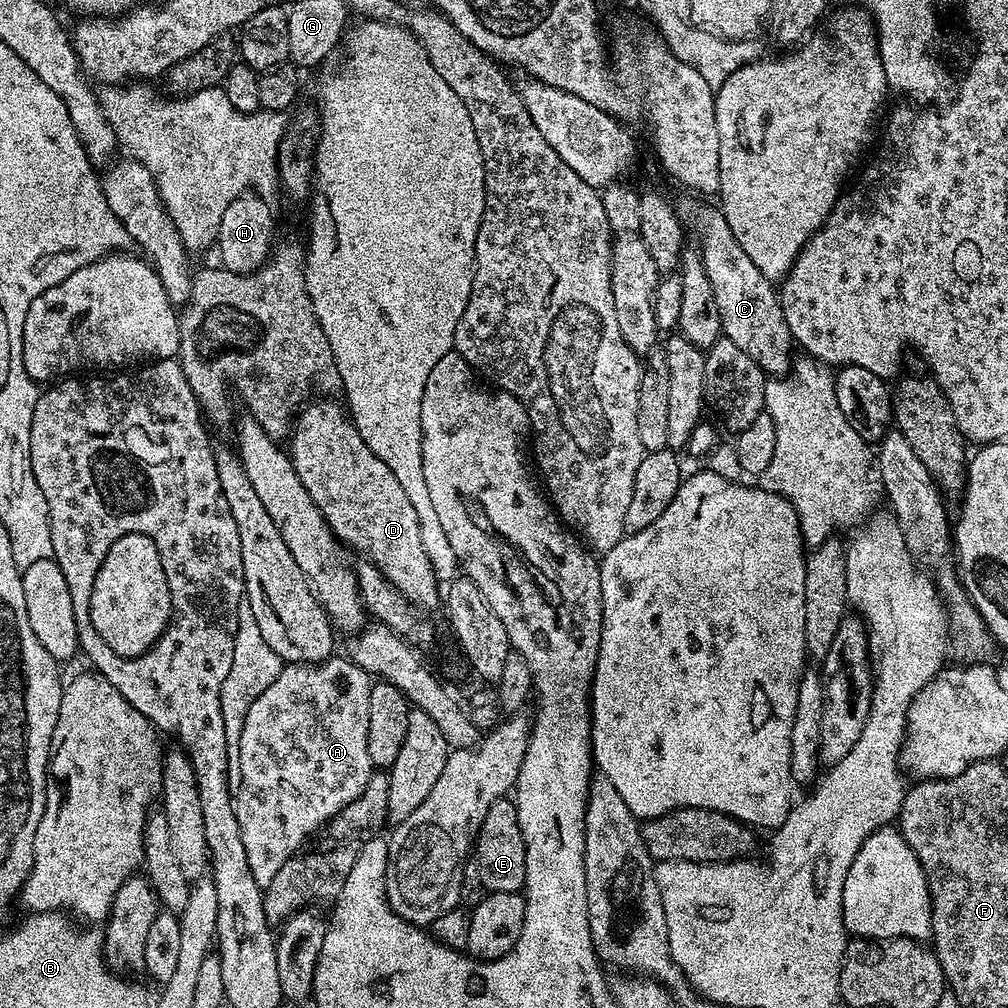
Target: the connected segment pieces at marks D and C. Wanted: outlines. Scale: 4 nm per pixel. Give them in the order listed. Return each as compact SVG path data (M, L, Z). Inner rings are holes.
M316 398L299 409L294 420L294 431L290 436L290 455L294 470L298 478L302 478L306 494L314 498L314 506L318 506L337 540L348 546L353 544L364 555L361 557L373 564L417 609L439 609L442 604L442 584L436 579L434 566L430 566L430 558L426 558L422 547L418 514L414 514L414 506L410 506L410 498L406 498L406 490L402 490L398 478L390 474L390 466L377 458L374 450L366 446L366 442L362 442L362 434L358 434L345 405L335 404L336 402L332 398Z
M719 207L696 208L692 212L692 228L696 231L698 251L702 266L706 266L706 278L710 278L710 287L714 290L714 302L718 302L718 318L723 336L730 338L769 377L784 375L792 366L794 359L794 341L786 326L784 311L773 281L767 280L750 262L746 250L738 246L734 230L726 222Z

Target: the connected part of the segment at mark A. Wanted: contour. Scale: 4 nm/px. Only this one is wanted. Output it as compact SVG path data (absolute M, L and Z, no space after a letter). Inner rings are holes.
M336 654L321 664L284 664L280 669L278 678L254 698L254 706L250 706L246 713L246 722L242 726L242 738L240 739L240 749L238 750L238 762L242 766L242 778L239 788L234 792L234 803L236 806L236 817L238 818L238 830L242 830L242 847L246 849L246 862L250 862L250 870L254 874L254 882L263 890L270 882L274 882L274 874L286 866L286 862L292 859L301 851L300 848L307 842L308 836L315 837L320 829L328 821L337 816L347 804L354 802L362 790L366 790L366 782L374 774L372 763L370 762L370 746L368 745L368 735L370 734L370 690L373 681L368 673L364 672L343 655Z

